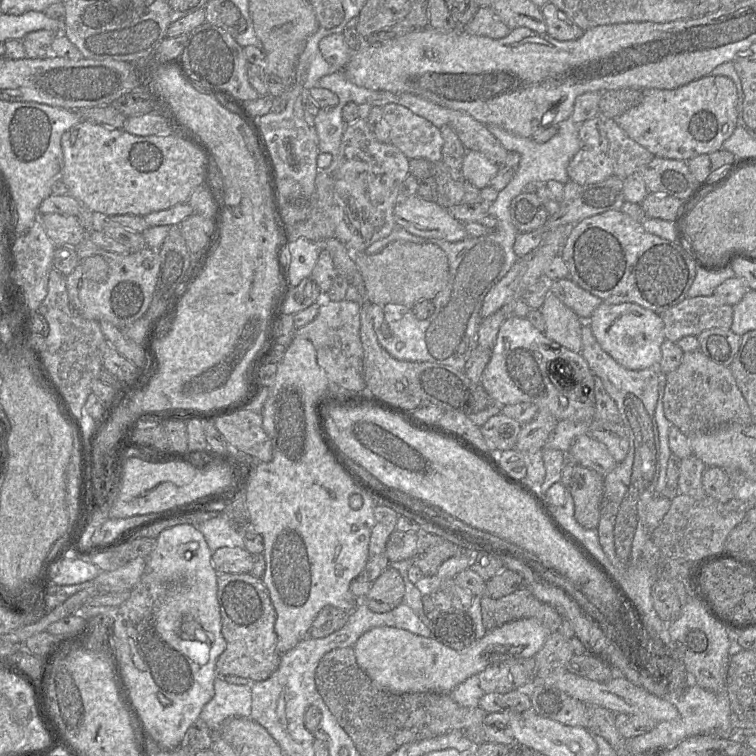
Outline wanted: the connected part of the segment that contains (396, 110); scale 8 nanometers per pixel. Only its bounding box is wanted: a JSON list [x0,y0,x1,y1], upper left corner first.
[382,104,444,161]

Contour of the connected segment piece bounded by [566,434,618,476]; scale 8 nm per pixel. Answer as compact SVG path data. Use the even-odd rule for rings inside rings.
M588 434L576 438L566 455L570 462L593 469L602 476L618 464L607 447Z

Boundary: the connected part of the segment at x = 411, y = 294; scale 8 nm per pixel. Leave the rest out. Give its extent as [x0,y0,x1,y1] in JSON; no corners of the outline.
[353,241,449,309]

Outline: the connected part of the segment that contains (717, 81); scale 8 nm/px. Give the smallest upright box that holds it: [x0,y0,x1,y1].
[615,75,737,161]

